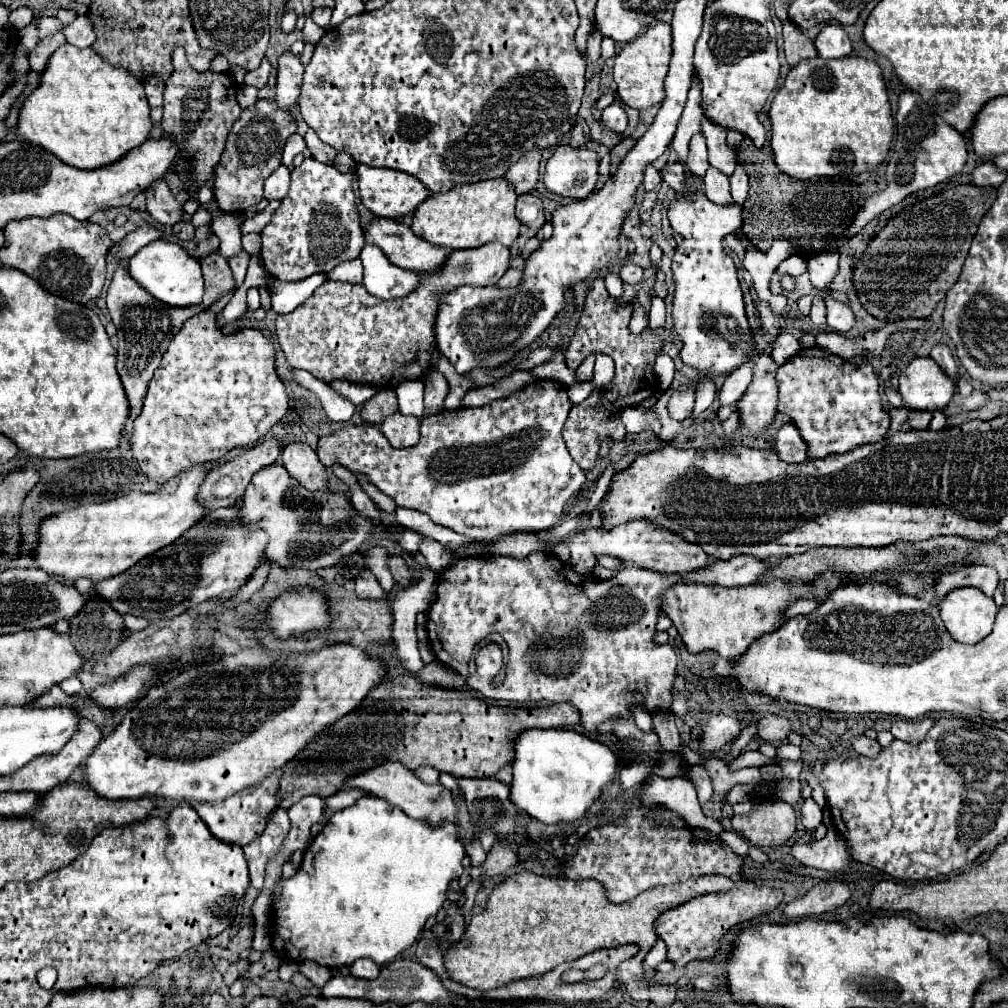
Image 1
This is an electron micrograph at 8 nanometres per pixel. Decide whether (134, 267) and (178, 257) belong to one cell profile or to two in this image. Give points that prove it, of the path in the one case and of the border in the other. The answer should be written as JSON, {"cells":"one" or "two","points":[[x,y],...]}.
{"cells":"one","points":[[161,270]]}

